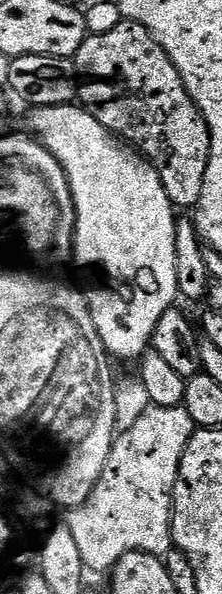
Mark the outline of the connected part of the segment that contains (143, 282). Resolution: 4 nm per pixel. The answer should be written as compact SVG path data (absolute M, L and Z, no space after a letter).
M80 105L35 106L28 112L30 113L29 126L37 133L36 141L56 156L59 164L65 170L65 175L69 177L69 187L73 193L73 203L77 209L77 227L73 233L72 261L75 263L75 266L77 262L79 269L85 270L85 282L89 285L89 290L87 289L87 301L89 303L89 311L91 312L91 320L95 320L95 328L103 340L105 349L109 351L114 359L140 359L150 349L153 333L155 332L155 324L159 324L163 312L174 309L176 302L173 301L178 301L179 298L177 277L175 276L175 236L177 235L178 215L175 213L173 202L163 188L163 180L159 176L159 172L149 163L149 159L130 148L122 139L116 137L107 128L103 128L103 124L99 124L99 120L95 120L95 116L91 116L88 110L82 108Z

